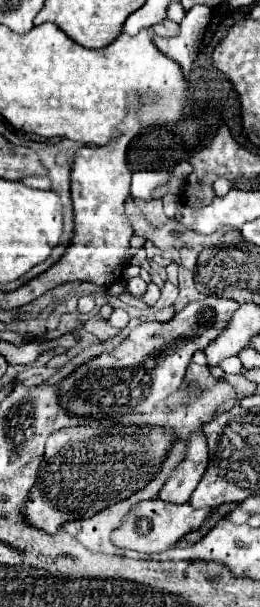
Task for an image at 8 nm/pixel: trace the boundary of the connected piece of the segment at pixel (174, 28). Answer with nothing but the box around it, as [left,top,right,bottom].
[155,19,179,37]

